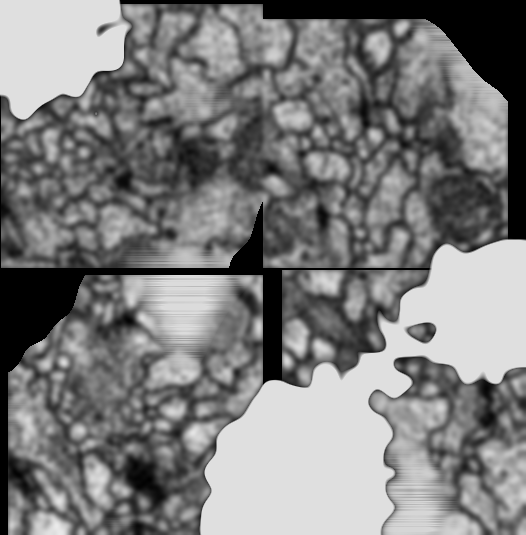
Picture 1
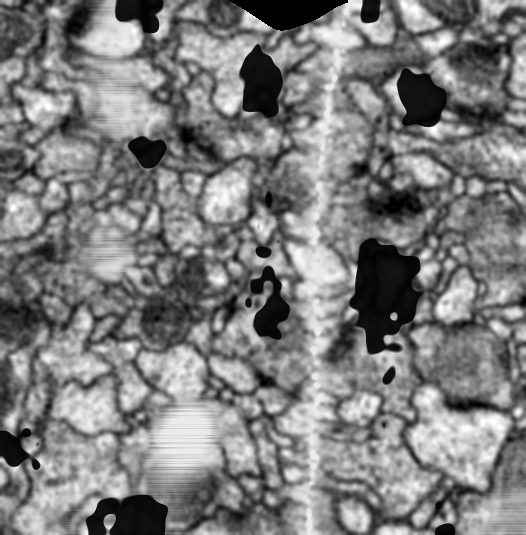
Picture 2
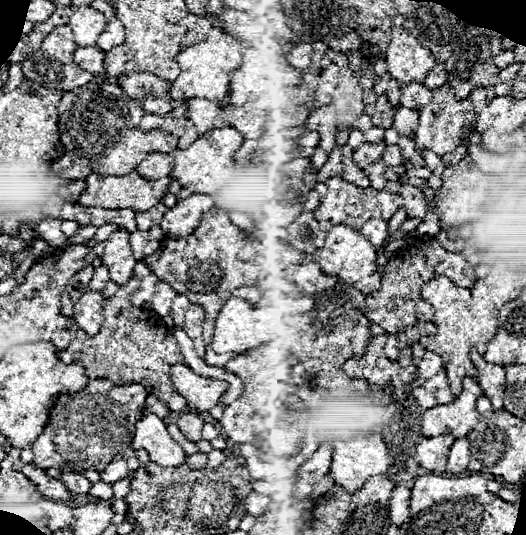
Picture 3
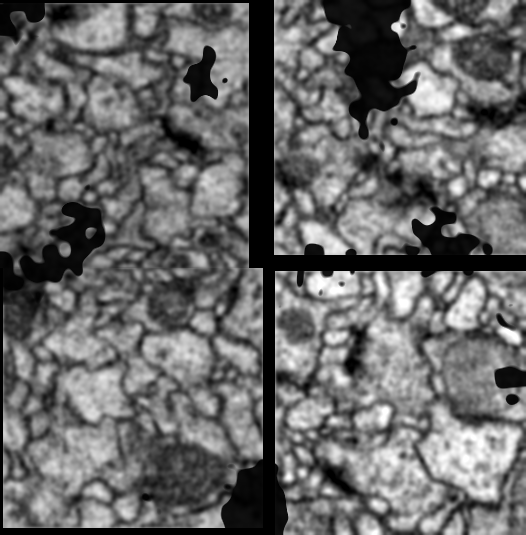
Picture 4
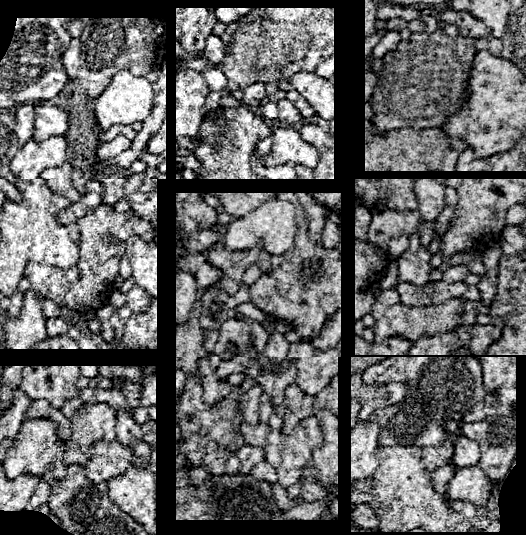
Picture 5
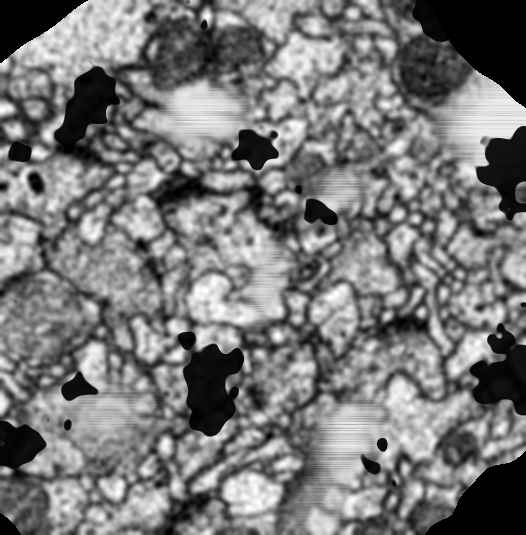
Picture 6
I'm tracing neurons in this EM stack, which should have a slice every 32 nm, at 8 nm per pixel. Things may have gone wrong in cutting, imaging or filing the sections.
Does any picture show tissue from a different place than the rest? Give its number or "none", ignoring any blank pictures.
none

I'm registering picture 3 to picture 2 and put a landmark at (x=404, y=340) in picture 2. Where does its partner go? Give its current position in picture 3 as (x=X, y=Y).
(x=136, y=377)

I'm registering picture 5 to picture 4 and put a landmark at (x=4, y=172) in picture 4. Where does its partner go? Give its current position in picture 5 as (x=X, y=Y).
(x=98, y=495)

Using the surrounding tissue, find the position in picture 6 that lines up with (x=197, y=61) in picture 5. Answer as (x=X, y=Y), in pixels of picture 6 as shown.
(x=170, y=466)

